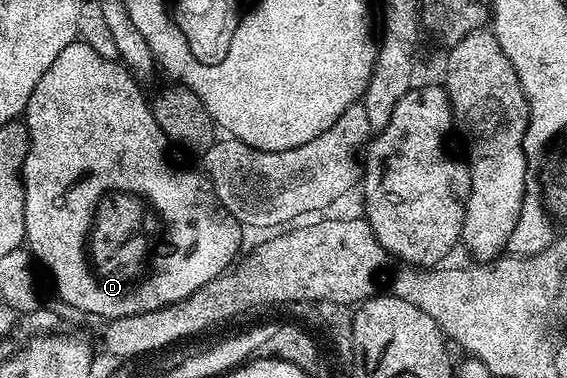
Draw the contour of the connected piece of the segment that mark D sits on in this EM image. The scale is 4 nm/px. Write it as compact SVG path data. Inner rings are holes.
M77 41L66 45L66 49L58 53L54 65L50 65L50 69L42 73L42 81L38 81L38 85L34 85L34 93L30 93L26 112L28 152L22 178L24 180L24 212L26 213L24 238L27 250L32 252L35 262L43 270L44 267L48 270L48 275L52 278L52 283L56 286L56 291L66 306L73 307L74 310L81 311L84 315L97 315L100 321L138 313L150 313L154 309L174 305L174 301L182 301L190 297L190 293L202 289L202 285L224 274L229 270L233 260L241 254L242 224L226 210L222 201L218 201L207 174L195 175L192 171L183 171L168 160L168 150L170 150L168 138L162 133L149 100L146 95L144 99L140 87L141 84L133 79L132 72L123 63L102 57L94 53L90 45Z

